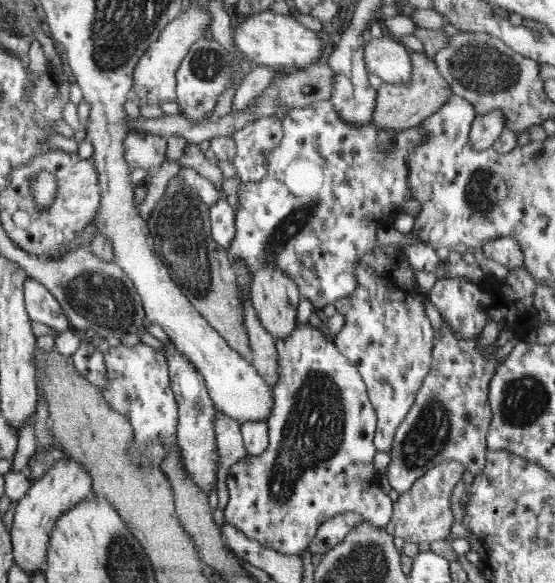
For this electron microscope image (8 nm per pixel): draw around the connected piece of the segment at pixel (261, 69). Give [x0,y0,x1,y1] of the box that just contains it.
[232,65,285,110]

